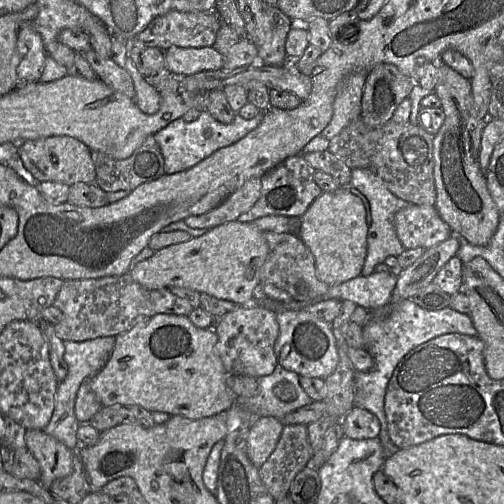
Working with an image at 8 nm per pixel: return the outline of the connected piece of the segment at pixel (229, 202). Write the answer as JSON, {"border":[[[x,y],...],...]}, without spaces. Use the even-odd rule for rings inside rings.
{"border":[[[251,178],[217,207],[201,215],[189,216],[183,221],[192,228],[211,229],[237,220],[241,214],[247,212],[259,199],[262,189],[261,178]]]}

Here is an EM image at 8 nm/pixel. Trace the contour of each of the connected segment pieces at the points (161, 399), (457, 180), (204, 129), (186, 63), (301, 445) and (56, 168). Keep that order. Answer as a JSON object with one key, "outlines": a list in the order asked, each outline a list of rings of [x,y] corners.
{"outlines":[[[[156,314],[115,337],[110,357],[101,370],[91,378],[90,387],[102,406],[139,405],[150,412],[161,411],[190,419],[218,414],[228,410],[238,396],[226,385],[228,373],[215,349],[217,340],[214,329],[196,327],[188,316]]],[[[440,58],[439,79],[434,93],[440,99],[441,108],[445,114],[442,126],[433,137],[434,183],[436,189],[434,206],[440,217],[456,235],[464,237],[472,245],[484,246],[488,244],[498,227],[500,212],[488,191],[486,174],[481,169],[479,161],[472,151],[470,131],[471,82],[451,67],[441,63]]],[[[205,109],[201,111],[199,118],[195,121],[187,122],[183,117],[172,121],[154,135],[164,157],[165,174],[185,171],[198,164],[218,149],[237,142],[254,130],[260,124],[263,117],[264,111],[260,111],[258,115],[252,119],[244,119],[237,112],[231,123],[223,124]]],[[[172,46],[165,51],[166,70],[178,75],[221,70],[223,65],[224,57],[214,46]]],[[[306,425],[283,426],[274,451],[259,467],[262,482],[276,501],[288,495],[294,478],[307,466],[313,454]]],[[[51,136],[18,143],[18,164],[39,182],[54,181],[69,186],[77,183],[95,183],[96,171],[91,149],[70,136]]]]}

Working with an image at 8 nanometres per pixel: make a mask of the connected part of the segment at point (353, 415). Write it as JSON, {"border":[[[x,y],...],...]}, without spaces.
{"border":[[[354,406],[342,419],[343,434],[354,440],[372,439],[380,432],[377,417],[366,409]]]}

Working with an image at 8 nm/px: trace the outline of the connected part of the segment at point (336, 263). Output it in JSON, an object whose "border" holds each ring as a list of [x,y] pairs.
{"border":[[[349,188],[322,192],[301,217],[299,237],[315,259],[319,280],[335,286],[361,275],[367,255],[368,224],[363,201]]]}

